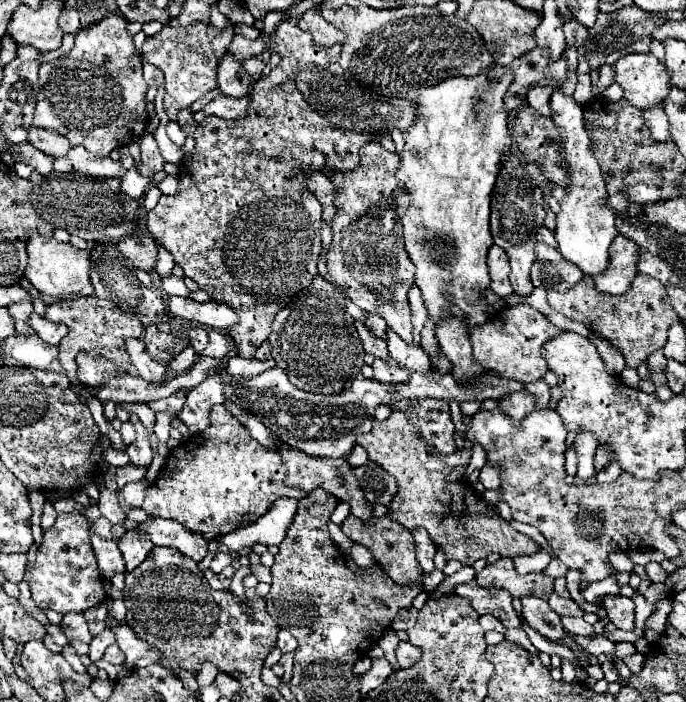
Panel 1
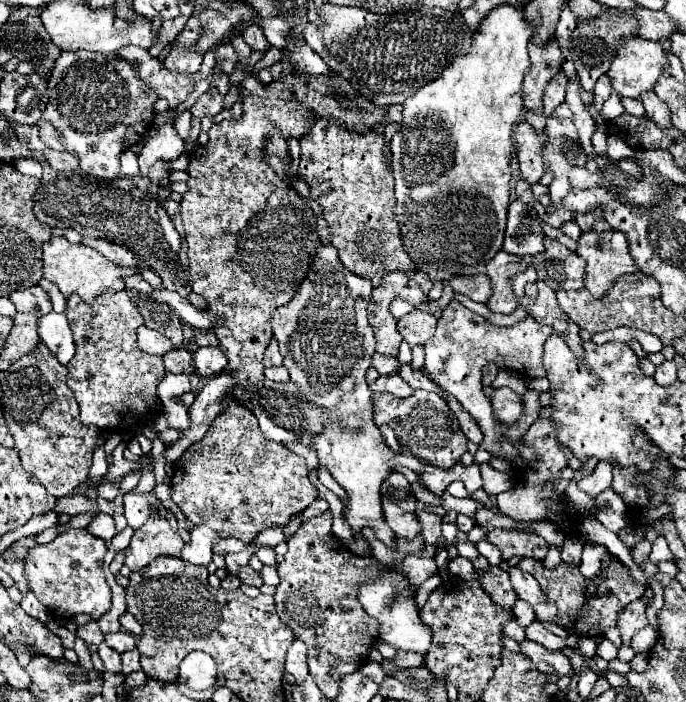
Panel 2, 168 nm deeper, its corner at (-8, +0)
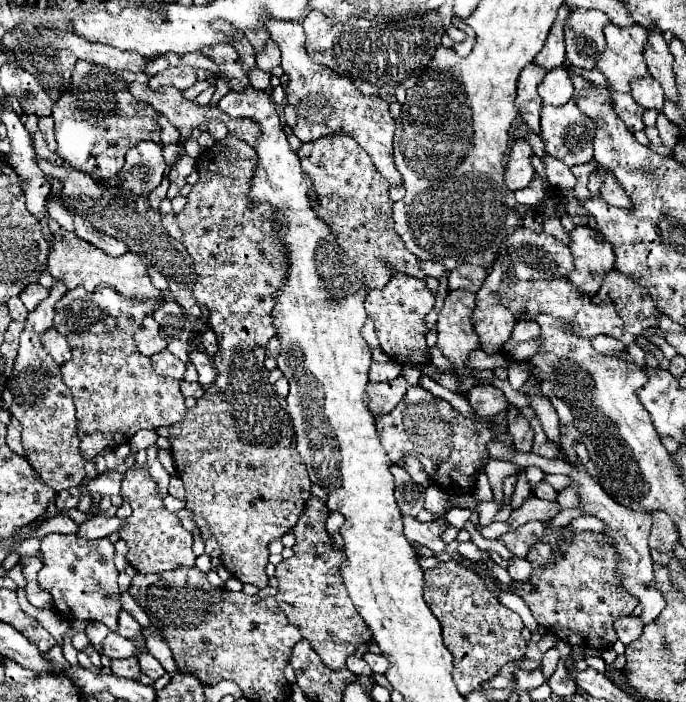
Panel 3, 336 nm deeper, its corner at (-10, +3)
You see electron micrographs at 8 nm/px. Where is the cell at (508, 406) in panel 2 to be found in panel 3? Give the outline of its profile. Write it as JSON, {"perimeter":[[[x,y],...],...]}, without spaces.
{"perimeter":[[[476,385],[470,389],[470,393],[462,393],[470,405],[474,405],[474,413],[478,417],[492,417],[504,409],[508,409],[508,401],[500,389],[494,385]]]}

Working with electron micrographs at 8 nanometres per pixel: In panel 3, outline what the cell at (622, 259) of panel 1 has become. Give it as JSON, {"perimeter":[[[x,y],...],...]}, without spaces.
{"perimeter":[[[576,227],[570,231],[570,251],[574,253],[574,269],[568,281],[584,295],[598,293],[602,277],[614,269],[614,249],[600,239],[590,227]]]}

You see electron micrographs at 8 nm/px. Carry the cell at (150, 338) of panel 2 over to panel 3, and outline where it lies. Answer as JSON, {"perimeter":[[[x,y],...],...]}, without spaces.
{"perimeter":[[[152,315],[144,317],[142,325],[138,327],[138,331],[134,333],[134,343],[138,347],[138,351],[146,357],[166,349],[166,341],[160,337],[160,329],[158,323],[152,319]]]}

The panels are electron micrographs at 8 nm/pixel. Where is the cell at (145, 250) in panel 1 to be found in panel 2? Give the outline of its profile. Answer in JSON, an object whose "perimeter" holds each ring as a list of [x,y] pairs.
{"perimeter":[[[84,236],[82,240],[86,246],[98,250],[102,256],[106,256],[110,262],[114,264],[120,264],[120,266],[138,266],[140,260],[124,246],[118,246],[118,244],[112,244],[108,240],[100,240],[100,238],[92,238],[92,236]]]}

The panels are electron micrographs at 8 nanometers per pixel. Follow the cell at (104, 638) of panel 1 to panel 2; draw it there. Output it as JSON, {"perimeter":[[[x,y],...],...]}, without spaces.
{"perimeter":[[[102,642],[102,644],[98,646],[98,654],[100,654],[100,658],[102,658],[102,662],[104,662],[104,666],[106,666],[108,672],[112,672],[112,674],[120,674],[120,672],[122,672],[120,654],[118,654],[114,648],[108,648],[106,642]]]}

